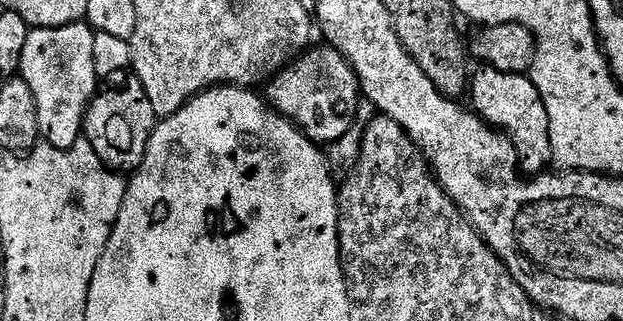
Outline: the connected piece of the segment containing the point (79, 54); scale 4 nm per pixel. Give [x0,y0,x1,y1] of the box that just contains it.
[20,21,100,150]

